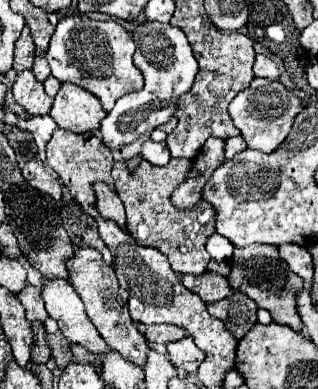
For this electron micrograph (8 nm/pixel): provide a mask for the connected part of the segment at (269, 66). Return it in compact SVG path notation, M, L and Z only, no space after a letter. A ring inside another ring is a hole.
M257 54L253 65L255 78L267 78L267 80L278 81L280 72L273 60L269 60L265 54Z

